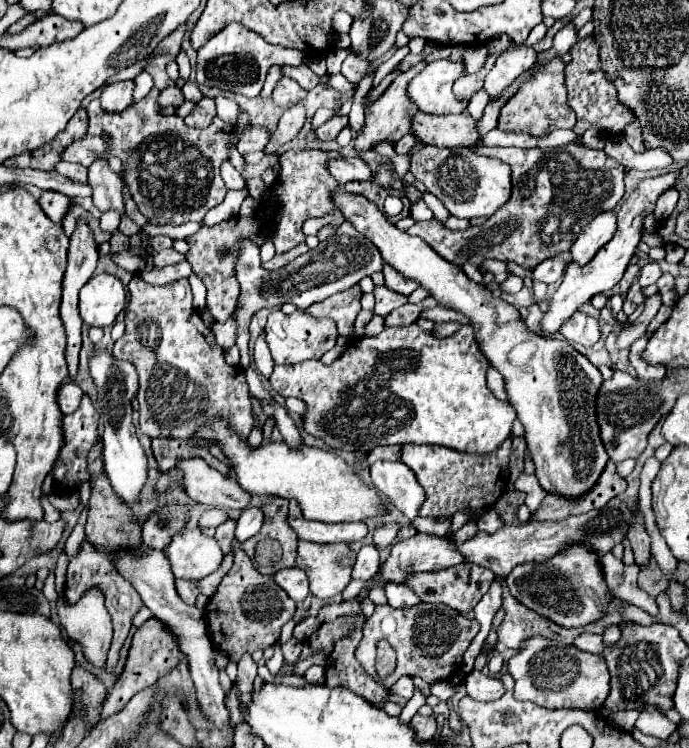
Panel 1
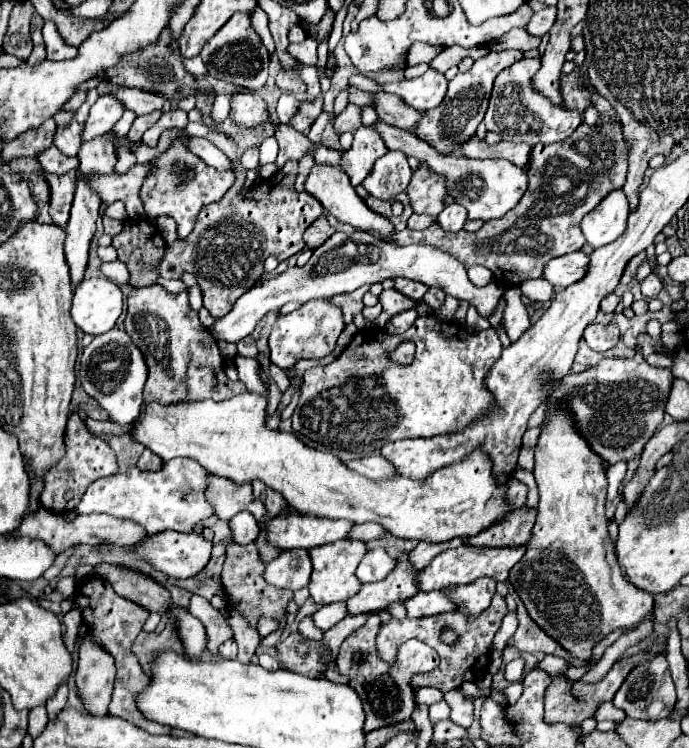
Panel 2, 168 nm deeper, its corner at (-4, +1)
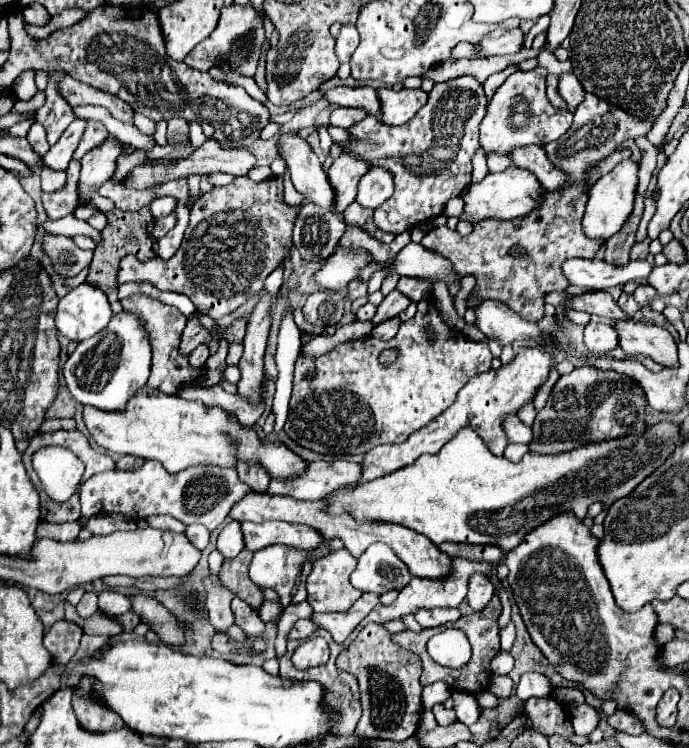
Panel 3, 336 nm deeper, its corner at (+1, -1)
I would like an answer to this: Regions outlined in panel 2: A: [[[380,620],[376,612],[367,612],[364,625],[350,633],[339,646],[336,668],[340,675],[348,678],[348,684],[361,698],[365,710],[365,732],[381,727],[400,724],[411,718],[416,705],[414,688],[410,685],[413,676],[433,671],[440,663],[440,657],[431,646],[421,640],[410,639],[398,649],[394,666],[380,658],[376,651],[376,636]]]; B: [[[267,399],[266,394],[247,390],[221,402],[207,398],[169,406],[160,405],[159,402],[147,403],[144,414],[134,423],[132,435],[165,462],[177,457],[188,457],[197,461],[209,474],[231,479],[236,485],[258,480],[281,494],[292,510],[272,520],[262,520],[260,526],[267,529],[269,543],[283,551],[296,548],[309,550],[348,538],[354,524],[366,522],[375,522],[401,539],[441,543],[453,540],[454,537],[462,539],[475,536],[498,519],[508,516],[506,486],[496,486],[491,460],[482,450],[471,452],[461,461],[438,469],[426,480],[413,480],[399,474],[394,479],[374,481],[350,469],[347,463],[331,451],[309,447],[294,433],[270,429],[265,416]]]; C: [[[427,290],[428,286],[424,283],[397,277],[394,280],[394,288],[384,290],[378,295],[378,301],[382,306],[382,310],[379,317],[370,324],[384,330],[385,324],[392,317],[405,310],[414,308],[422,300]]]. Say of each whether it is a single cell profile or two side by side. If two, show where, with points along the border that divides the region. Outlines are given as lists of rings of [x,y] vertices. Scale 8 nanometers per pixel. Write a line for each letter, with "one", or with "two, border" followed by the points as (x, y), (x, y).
A: one
B: two, border (292, 510), (329, 519), (345, 519), (354, 523)
C: two, border (394, 287), (405, 295), (417, 302)

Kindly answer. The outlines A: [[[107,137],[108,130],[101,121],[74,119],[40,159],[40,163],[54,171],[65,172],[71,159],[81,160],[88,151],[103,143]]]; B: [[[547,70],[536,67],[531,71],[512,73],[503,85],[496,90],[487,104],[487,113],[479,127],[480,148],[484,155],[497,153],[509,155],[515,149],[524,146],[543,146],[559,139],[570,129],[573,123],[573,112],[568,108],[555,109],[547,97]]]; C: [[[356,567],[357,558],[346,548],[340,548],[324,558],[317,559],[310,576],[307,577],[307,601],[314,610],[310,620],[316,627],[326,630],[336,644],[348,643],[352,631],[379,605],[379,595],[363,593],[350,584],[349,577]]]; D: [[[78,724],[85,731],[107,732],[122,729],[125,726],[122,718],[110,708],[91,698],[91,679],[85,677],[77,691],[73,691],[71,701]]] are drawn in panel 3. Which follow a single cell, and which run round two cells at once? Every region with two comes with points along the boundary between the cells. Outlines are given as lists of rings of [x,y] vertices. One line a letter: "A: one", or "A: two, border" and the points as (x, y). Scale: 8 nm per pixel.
A: two, border (87, 120), (83, 133), (77, 142), (77, 147), (73, 151), (73, 157)
B: one
C: two, border (363, 594), (346, 610), (314, 612)
D: one

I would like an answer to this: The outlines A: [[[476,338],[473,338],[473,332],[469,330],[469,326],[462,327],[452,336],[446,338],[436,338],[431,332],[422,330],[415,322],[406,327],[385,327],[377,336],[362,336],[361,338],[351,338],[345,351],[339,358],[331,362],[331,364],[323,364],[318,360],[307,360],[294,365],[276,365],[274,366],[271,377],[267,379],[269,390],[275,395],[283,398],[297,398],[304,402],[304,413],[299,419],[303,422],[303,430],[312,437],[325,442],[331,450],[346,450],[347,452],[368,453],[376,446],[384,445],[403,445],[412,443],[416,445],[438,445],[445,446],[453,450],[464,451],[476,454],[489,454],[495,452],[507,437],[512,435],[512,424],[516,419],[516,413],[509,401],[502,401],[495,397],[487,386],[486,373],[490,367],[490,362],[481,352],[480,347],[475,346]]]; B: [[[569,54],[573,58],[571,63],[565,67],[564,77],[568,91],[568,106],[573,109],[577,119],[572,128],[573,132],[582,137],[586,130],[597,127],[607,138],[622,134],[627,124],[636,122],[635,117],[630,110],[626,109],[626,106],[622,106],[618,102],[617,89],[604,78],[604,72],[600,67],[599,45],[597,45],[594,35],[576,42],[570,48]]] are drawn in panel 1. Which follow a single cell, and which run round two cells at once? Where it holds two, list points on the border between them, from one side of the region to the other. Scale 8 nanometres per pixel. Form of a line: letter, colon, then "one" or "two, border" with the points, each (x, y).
A: one
B: one

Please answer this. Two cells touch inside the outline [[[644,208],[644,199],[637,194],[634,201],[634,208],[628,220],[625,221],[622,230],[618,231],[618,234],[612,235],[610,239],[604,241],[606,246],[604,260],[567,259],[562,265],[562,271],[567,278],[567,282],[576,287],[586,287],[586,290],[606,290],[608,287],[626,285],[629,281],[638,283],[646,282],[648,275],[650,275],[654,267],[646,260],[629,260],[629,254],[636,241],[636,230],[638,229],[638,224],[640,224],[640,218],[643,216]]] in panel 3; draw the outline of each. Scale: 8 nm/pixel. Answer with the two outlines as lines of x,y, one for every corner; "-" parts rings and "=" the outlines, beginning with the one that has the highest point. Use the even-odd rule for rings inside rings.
637,194
634,201
634,208
628,220
625,221
622,230
604,241
606,246
604,260
606,262
620,267
627,265
631,248
636,241
636,230
638,229
638,224
640,224
640,218
643,216
644,208
644,199
=
572,258
562,265
567,282
576,287
586,287
586,290
606,290
626,285
629,281
644,283
652,269
654,267
646,260
629,260
627,265
620,267
606,260

